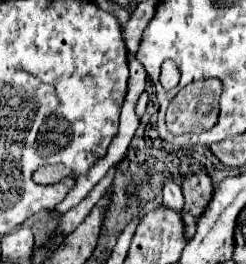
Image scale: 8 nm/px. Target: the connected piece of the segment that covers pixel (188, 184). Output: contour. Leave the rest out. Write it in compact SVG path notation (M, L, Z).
M188 173L182 181L184 191L184 211L180 211L180 217L184 219L184 233L188 237L196 231L196 219L206 209L208 201L212 199L212 181L206 173Z

